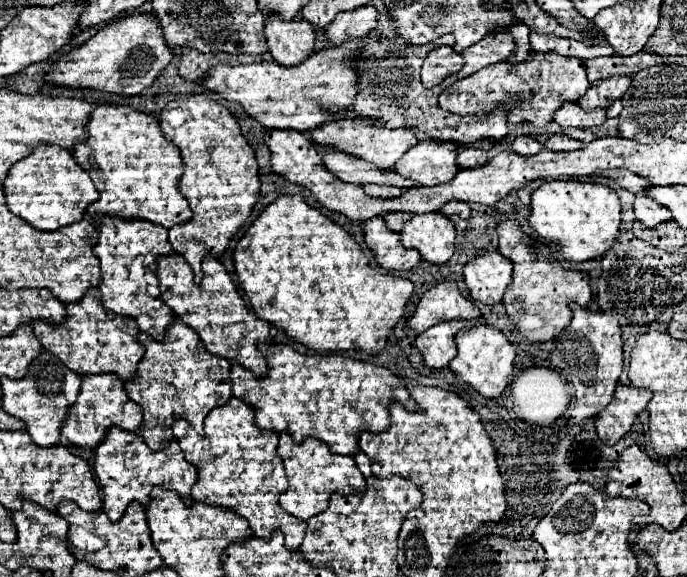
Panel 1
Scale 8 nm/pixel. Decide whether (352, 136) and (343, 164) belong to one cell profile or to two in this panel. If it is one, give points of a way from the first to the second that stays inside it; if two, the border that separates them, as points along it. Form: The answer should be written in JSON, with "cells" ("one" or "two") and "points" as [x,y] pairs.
{"cells":"two","points":[[319,146],[331,147],[336,149],[336,151],[346,152],[348,155],[352,155],[353,158],[365,159],[376,165],[378,169],[392,170]]}

